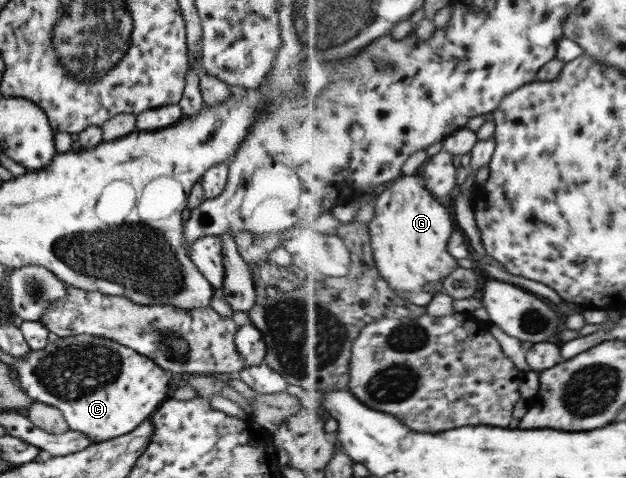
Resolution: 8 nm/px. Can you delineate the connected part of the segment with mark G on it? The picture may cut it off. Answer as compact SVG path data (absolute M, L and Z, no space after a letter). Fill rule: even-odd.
M402 175L378 196L375 218L371 221L369 231L380 275L392 289L423 292L425 284L434 284L441 278L445 280L459 268L457 258L449 249L456 226L451 213L452 210L443 206L414 175Z

